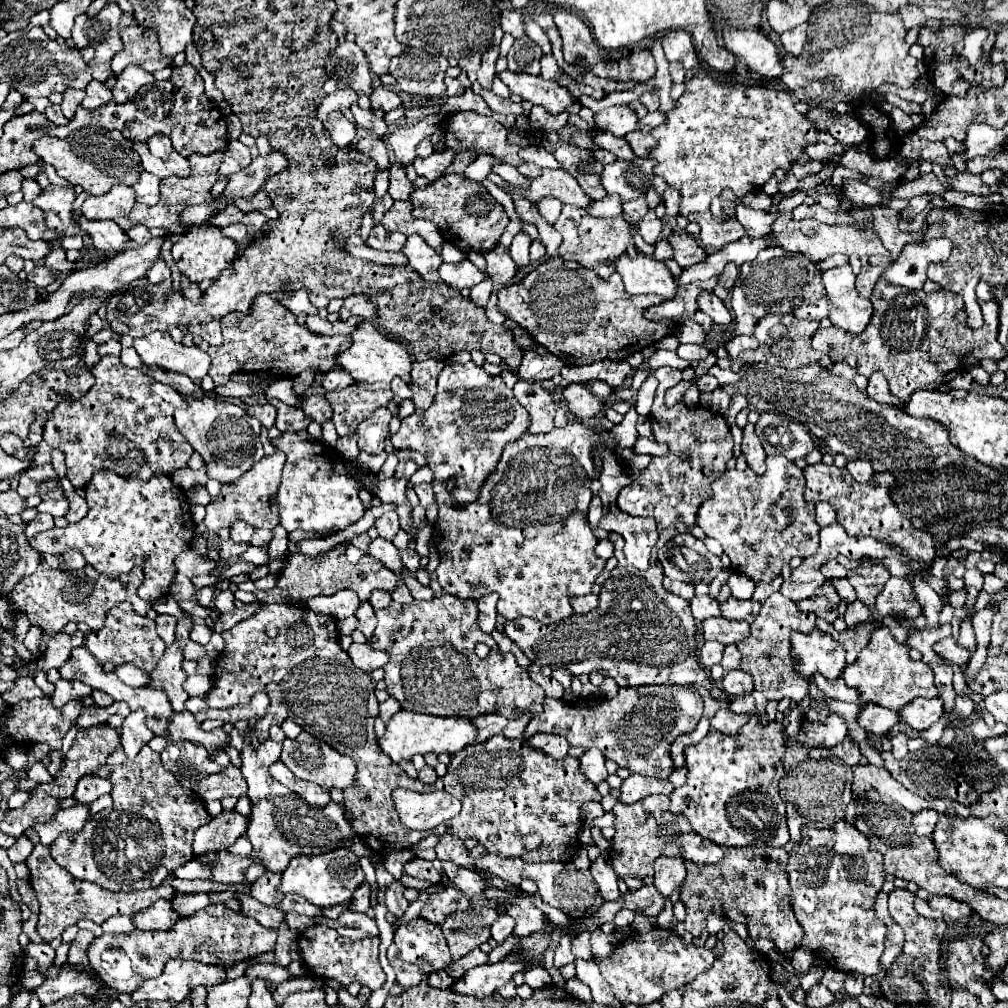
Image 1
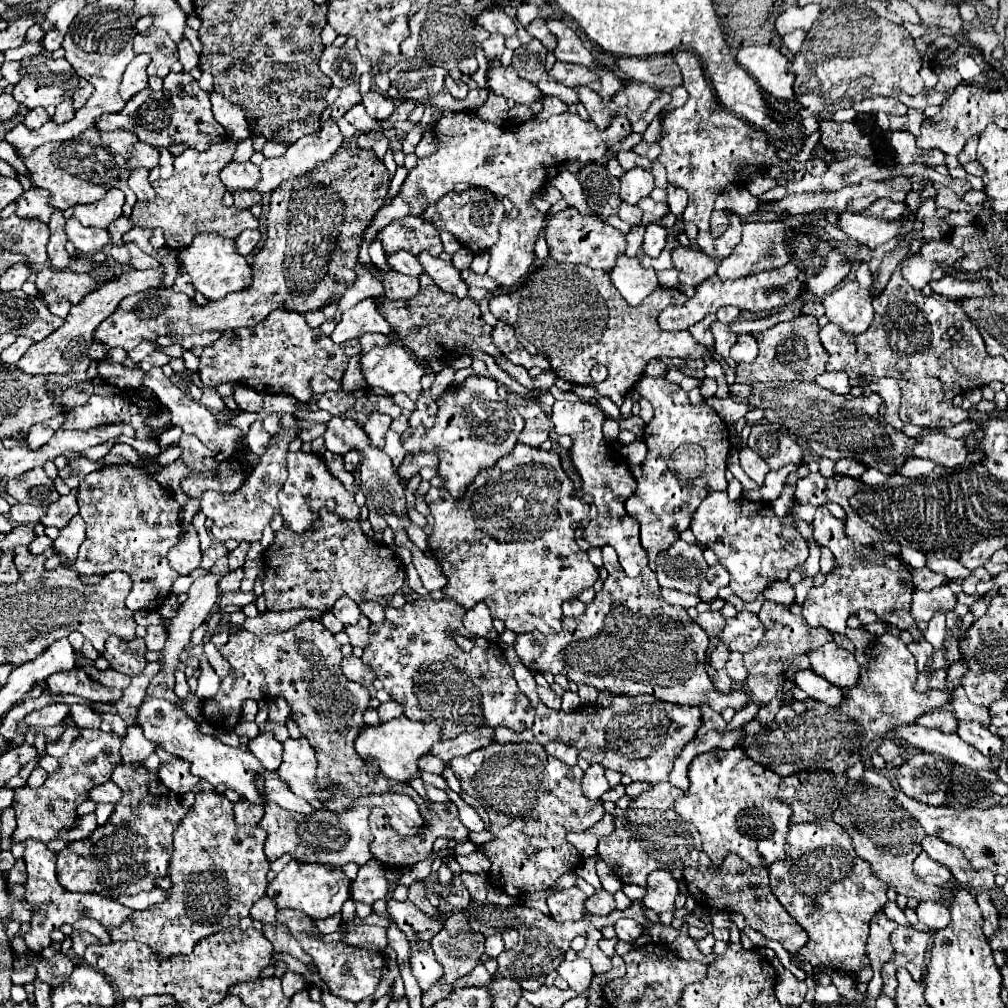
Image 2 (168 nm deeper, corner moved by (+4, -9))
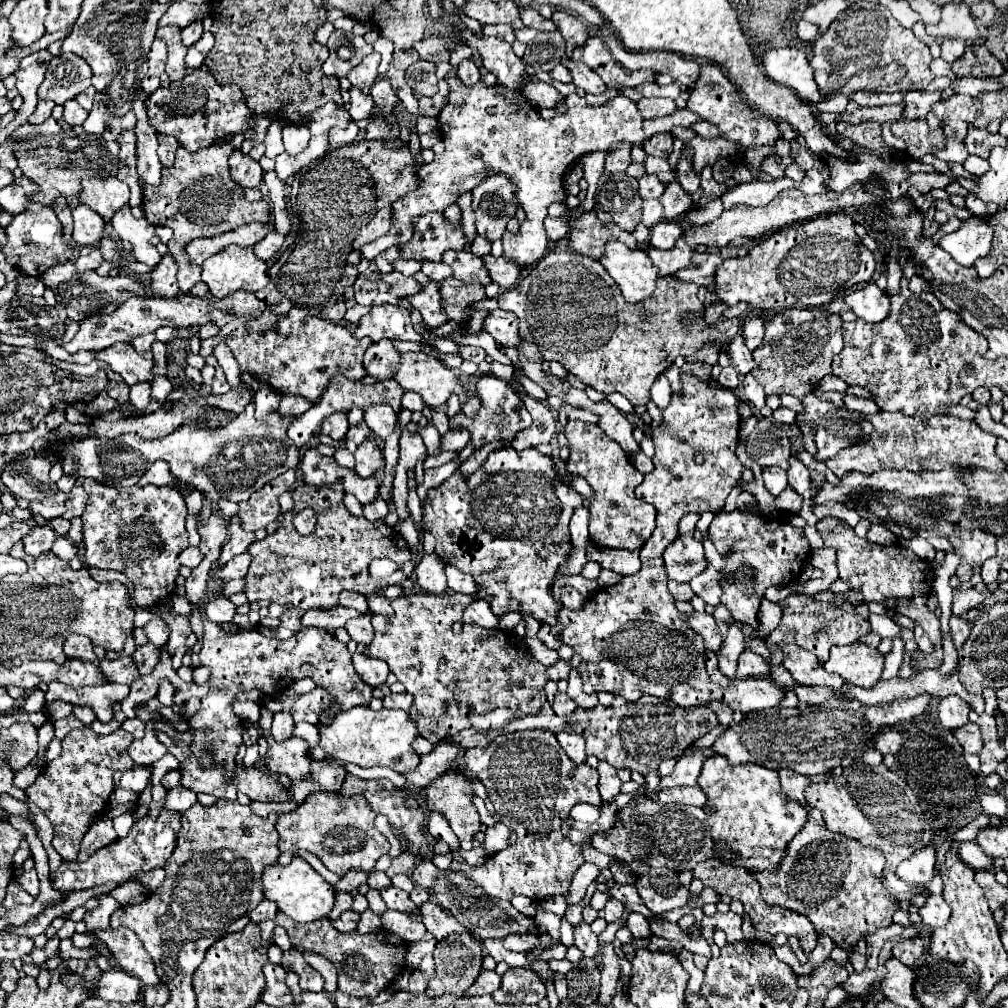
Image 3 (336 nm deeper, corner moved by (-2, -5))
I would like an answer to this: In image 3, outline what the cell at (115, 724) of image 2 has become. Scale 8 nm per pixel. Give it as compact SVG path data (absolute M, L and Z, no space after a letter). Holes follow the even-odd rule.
M132 718L132 720L124 720L122 722L122 728L126 732L130 732L134 738L142 738L144 736L144 730L146 730L146 724L142 720L138 720L138 718Z

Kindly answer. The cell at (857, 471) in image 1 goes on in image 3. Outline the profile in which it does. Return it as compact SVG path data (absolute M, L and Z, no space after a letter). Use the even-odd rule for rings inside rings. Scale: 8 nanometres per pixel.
M876 412L866 416L872 422L874 430L868 442L854 444L850 448L840 450L834 458L826 460L826 466L842 478L846 472L858 470L864 474L872 474L878 470L942 470L944 466L978 466L990 472L1004 472L1006 464L996 456L996 434L984 432L972 420L960 420L954 416L936 416L936 414L888 414Z

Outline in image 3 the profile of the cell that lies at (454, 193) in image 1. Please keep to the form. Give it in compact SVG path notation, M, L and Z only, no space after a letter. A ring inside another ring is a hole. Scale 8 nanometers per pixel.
M502 174L490 176L472 190L472 206L476 214L476 230L490 242L500 240L506 224L516 216L518 200L514 198L516 186Z

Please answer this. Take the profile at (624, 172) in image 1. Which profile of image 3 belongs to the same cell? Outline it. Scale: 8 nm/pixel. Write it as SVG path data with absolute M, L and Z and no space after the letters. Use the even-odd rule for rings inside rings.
M644 176L638 180L640 184L640 196L646 200L646 198L660 198L662 192L664 192L664 184L656 178L656 176Z

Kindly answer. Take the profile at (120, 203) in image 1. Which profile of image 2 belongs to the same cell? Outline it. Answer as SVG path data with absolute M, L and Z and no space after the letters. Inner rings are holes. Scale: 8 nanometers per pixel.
M112 188L102 200L94 204L74 206L74 216L80 220L82 226L108 228L110 222L122 216L122 206L124 206L124 192Z

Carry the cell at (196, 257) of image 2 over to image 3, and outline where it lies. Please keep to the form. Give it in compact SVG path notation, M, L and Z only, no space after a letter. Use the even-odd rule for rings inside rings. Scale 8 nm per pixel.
M232 244L202 264L202 282L218 298L226 298L236 290L256 292L270 284L268 264L252 248Z

